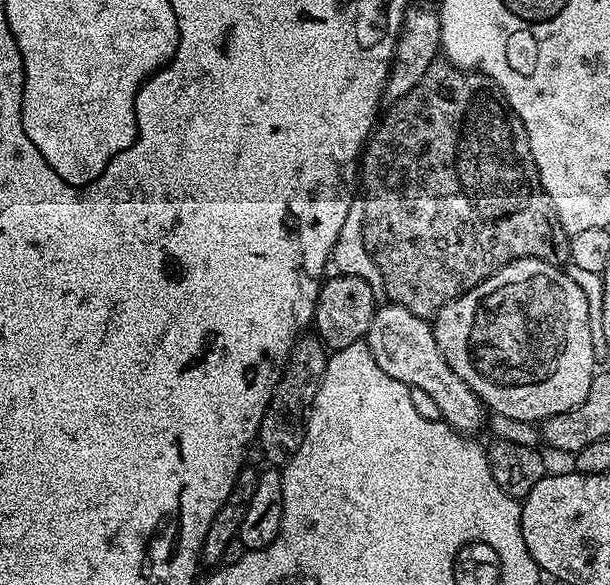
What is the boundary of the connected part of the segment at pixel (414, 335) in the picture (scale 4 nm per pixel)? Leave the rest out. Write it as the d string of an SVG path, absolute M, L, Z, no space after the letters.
M394 303L380 304L369 323L365 343L369 347L377 367L381 367L381 371L385 371L385 375L393 375L393 379L405 383L410 390L420 389L428 393L437 402L442 420L446 421L451 428L458 429L464 435L471 435L474 434L473 431L479 424L481 426L484 424L485 406L483 402L471 390L469 383L465 383L465 379L461 379L461 375L457 375L457 371L453 371L453 367L449 367L449 363L445 363L445 355L441 355L441 347L437 347L435 330L430 320L413 315L413 311Z

